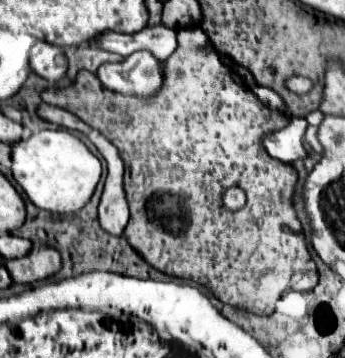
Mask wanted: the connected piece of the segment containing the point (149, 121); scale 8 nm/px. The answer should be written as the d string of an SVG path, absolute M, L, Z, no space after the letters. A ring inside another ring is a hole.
M181 37L175 53L165 61L165 75L163 75L161 97L157 97L157 101L149 101L149 105L141 105L141 101L129 101L129 97L117 97L117 93L109 93L107 89L103 89L101 81L97 81L97 75L93 75L89 71L79 71L77 81L71 87L47 89L47 91L41 93L41 97L49 105L55 105L55 107L61 107L65 111L71 111L81 121L85 121L89 127L93 127L101 135L105 135L117 147L123 163L125 163L123 187L125 187L127 203L129 203L129 211L131 211L131 217L129 217L129 223L127 223L127 229L125 229L125 239L129 241L129 245L133 249L137 249L147 259L147 263L151 267L155 267L161 273L167 273L167 275L199 281L217 299L221 299L223 303L229 303L229 305L233 305L237 309L245 309L245 311L251 311L251 313L257 313L257 315L269 315L273 311L273 307L275 307L275 301L285 291L291 291L291 289L295 289L295 291L309 291L309 289L313 289L317 285L317 267L315 267L315 263L309 257L309 251L305 247L305 239L301 235L301 223L299 223L299 219L297 219L297 215L293 211L293 205L291 205L291 195L293 195L293 187L295 187L295 181L297 181L297 173L295 173L295 169L289 163L273 161L259 145L259 139L265 135L265 131L279 129L285 123L285 119L279 113L269 111L265 105L261 105L257 101L253 91L249 89L249 87L257 85L257 82L247 69L239 66L237 72L241 77L231 67L223 65L215 51L205 51L199 45L197 39ZM233 185L241 187L245 191L245 195L247 195L247 203L245 203L243 209L239 209L239 215L227 211L221 205L221 193L227 187L233 187Z

